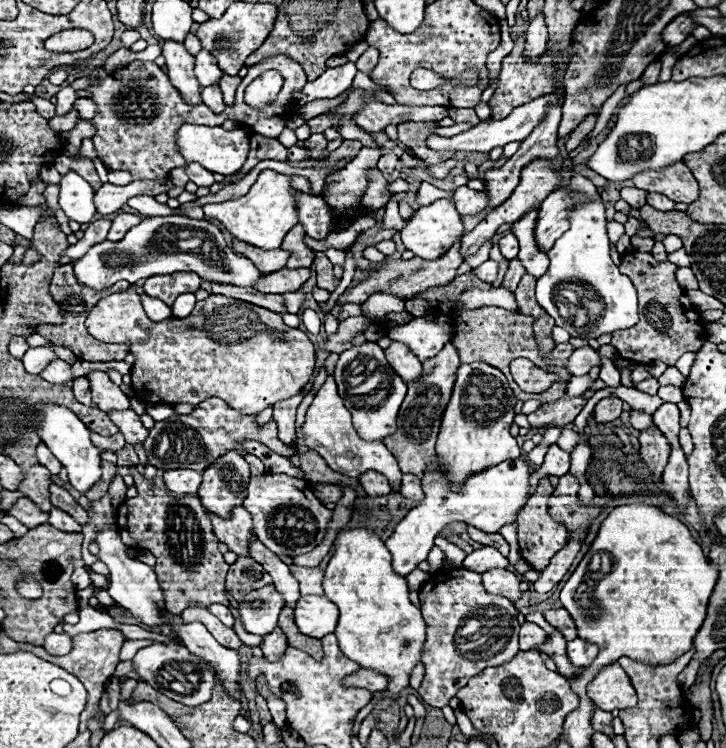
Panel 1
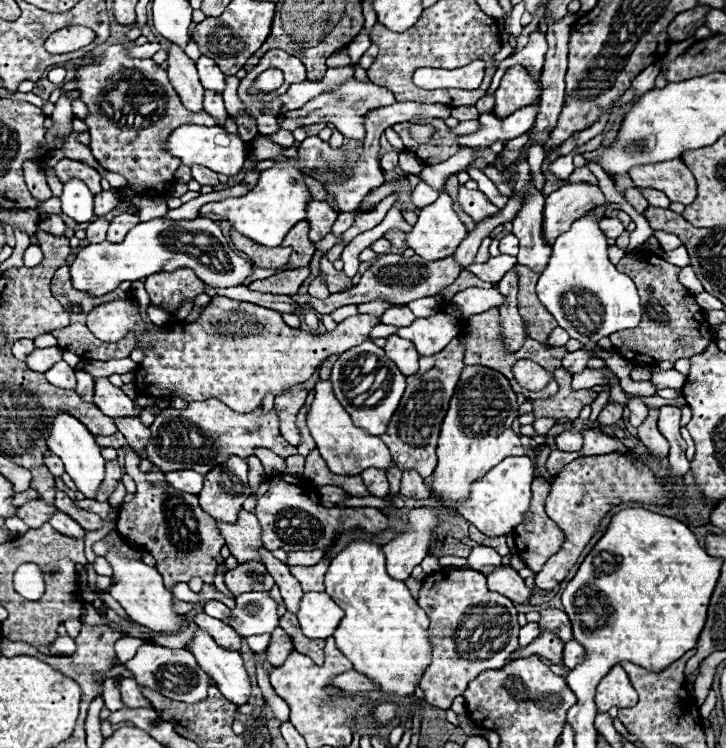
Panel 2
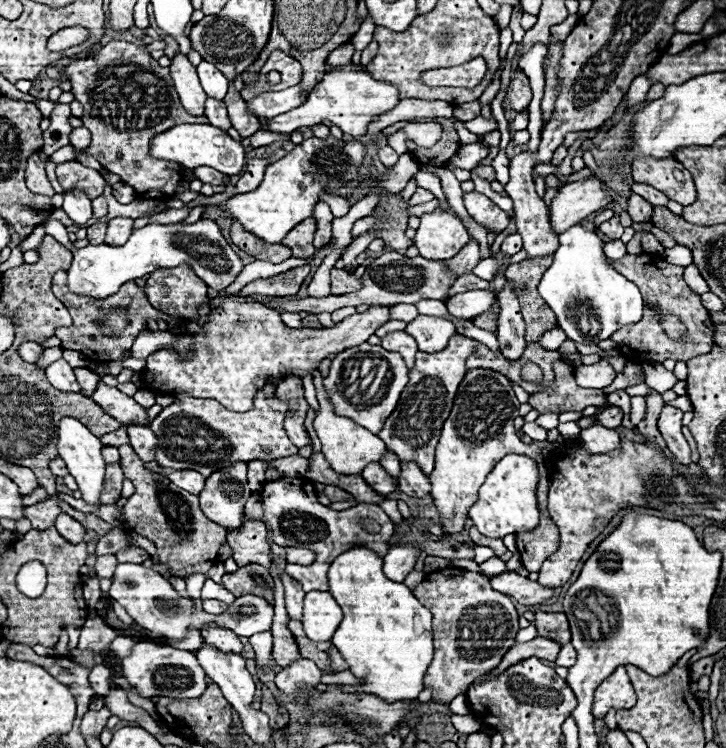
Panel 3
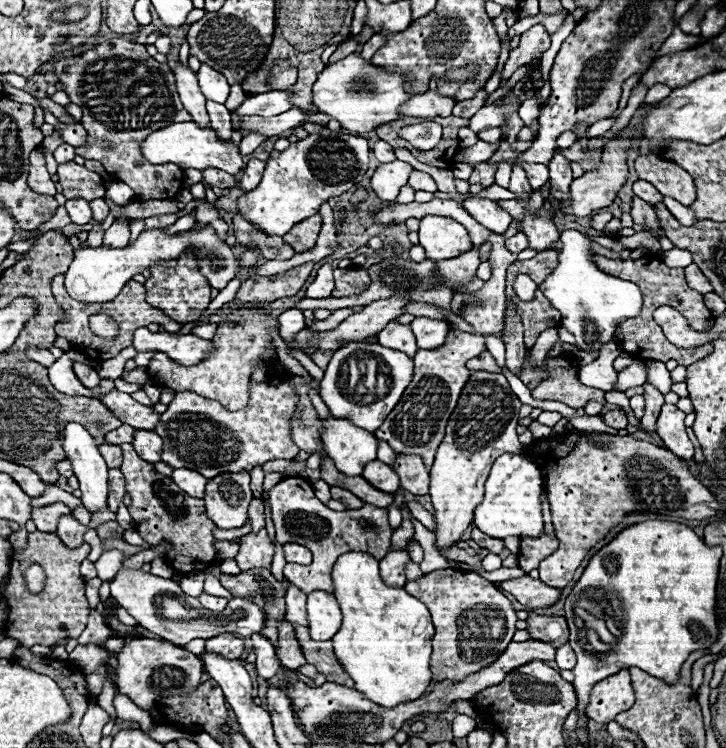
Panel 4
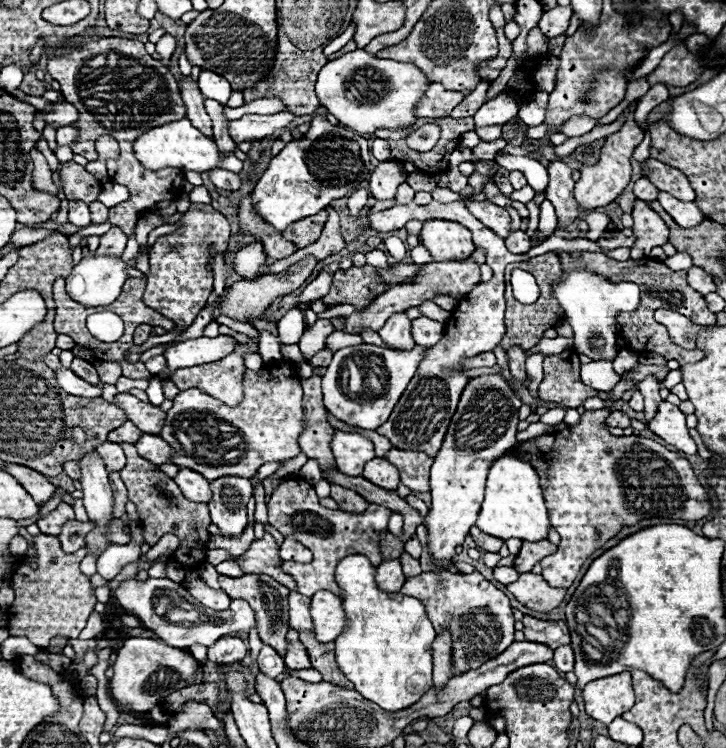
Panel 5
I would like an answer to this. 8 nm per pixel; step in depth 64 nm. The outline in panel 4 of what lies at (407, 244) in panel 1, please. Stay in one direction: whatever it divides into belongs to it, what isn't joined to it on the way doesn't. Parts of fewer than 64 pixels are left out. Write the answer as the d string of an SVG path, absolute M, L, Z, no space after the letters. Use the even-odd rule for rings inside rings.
M424 216L418 236L418 244L434 262L456 258L468 248L472 248L468 230L456 220L444 216Z

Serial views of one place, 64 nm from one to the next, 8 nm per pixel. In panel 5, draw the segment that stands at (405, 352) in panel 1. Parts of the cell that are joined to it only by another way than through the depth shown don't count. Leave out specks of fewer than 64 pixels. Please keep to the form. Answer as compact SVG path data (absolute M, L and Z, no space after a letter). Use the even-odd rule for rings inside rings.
M404 312L396 314L396 316L390 316L388 322L384 324L384 328L378 334L382 336L384 344L388 348L394 348L394 350L412 350L416 346L414 340L412 340L410 320Z

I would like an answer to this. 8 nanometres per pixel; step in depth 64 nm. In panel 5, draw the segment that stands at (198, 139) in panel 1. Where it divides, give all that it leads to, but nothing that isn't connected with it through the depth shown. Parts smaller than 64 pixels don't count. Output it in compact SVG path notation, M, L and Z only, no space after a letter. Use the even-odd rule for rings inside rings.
M178 120L170 122L158 128L148 130L134 142L134 154L140 162L150 162L150 164L166 164L166 168L180 168L180 170L196 170L196 172L208 172L212 168L224 168L230 172L240 172L242 170L242 160L238 160L232 154L222 156L218 152L218 146L212 138L204 136L198 128L190 124L190 120Z

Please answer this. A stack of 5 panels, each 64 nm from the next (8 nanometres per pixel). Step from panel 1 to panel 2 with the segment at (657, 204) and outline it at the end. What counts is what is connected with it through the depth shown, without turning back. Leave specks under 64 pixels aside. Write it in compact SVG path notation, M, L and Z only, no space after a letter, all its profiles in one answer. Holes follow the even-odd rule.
M640 188L644 198L650 202L650 206L656 206L656 208L668 208L670 206L670 200L658 192L658 190L652 190L652 188Z

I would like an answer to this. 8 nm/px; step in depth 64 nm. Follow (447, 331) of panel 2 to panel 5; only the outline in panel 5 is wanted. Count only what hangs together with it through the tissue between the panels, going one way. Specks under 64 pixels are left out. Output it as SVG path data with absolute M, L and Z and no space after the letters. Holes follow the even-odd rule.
M420 316L416 320L412 320L412 336L416 340L418 346L424 348L432 348L434 344L438 344L444 336L444 324L430 320L426 316Z

